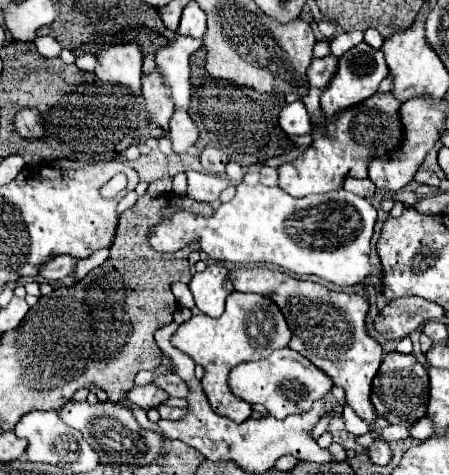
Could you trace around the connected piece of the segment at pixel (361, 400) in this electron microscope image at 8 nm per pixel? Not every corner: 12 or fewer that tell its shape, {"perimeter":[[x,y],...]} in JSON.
{"perimeter":[[268,268],[232,270],[272,298],[300,352],[364,422],[382,348],[368,302]]}

